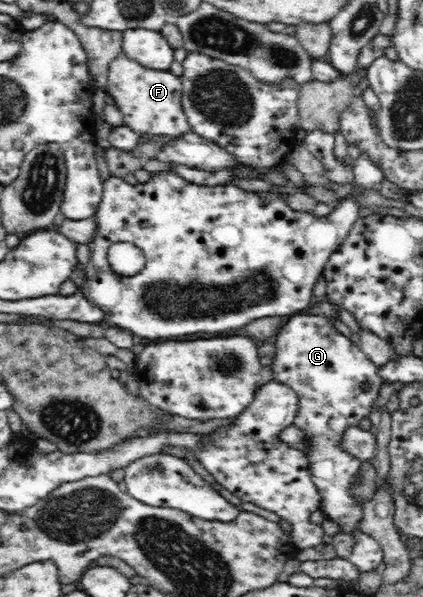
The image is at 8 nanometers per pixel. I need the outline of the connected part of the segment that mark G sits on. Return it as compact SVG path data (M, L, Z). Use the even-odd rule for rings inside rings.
M322 315L290 317L276 333L273 344L275 356L270 364L272 381L289 385L299 397L299 411L293 424L307 437L304 453L308 458L310 479L321 497L318 511L328 520L337 523L338 533L354 536L354 545L348 559L359 571L372 571L382 563L383 549L359 527L363 519L363 503L351 495L351 481L363 461L342 450L342 439L346 429L357 426L369 417L375 404L379 403L384 384L379 367ZM364 381L370 384L367 392L362 391Z

